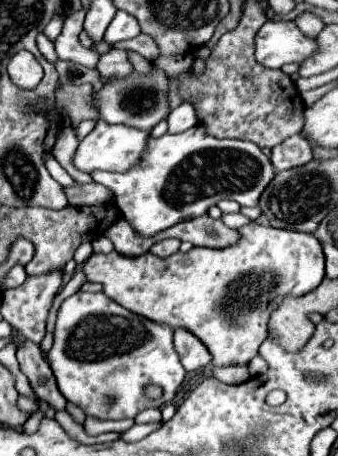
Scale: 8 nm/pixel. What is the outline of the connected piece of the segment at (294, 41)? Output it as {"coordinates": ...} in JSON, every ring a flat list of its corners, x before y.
{"coordinates":[[265,22,255,38,255,56,267,68,281,68,283,64,301,64,319,50,317,38,305,36,295,22]]}

